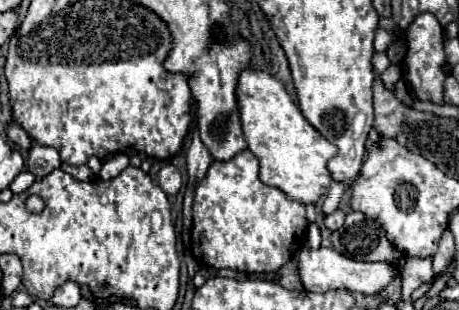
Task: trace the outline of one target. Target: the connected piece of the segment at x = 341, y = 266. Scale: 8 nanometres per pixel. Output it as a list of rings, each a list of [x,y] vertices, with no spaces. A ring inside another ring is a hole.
[[[302,246],[296,252],[296,266],[300,272],[302,286],[308,292],[326,292],[330,288],[346,288],[350,292],[360,292],[360,294],[376,294],[378,290],[386,288],[392,280],[392,266],[386,262],[358,262],[352,258],[342,256],[334,248],[308,248]]]

